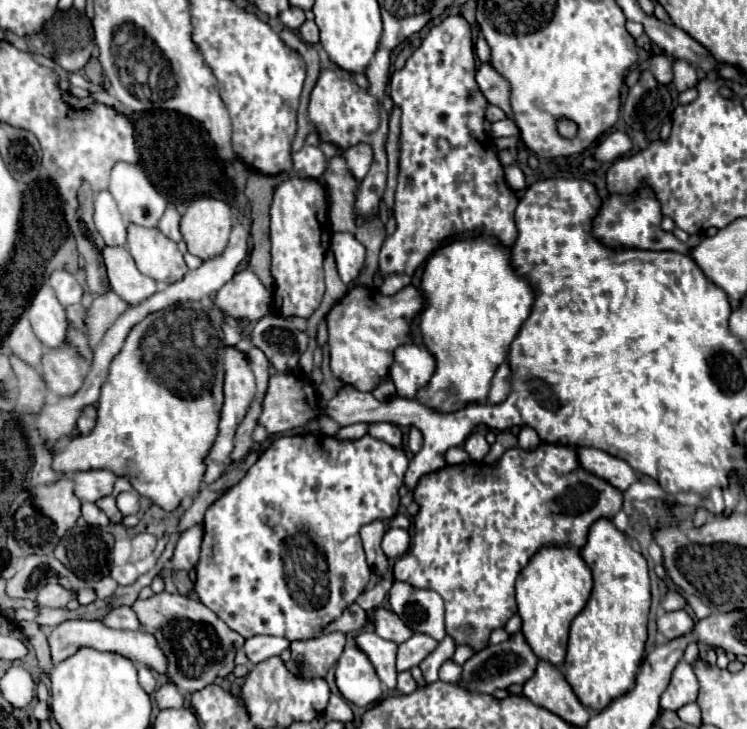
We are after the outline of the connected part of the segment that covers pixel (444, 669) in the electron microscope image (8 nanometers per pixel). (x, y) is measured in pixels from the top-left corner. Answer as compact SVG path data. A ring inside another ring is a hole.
M446 660L440 670L438 670L438 676L442 682L450 682L450 684L456 684L462 680L462 666L456 664L454 660Z

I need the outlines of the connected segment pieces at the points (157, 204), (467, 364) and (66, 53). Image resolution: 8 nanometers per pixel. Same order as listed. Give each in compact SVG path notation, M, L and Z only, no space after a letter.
M118 162L110 174L110 194L114 196L126 224L156 228L168 202L156 192L140 166Z
M478 236L450 242L426 262L420 282L426 306L418 316L418 326L426 348L436 360L436 372L430 382L418 390L416 400L420 404L436 412L456 412L470 404L486 404L494 372L506 360L510 344L518 336L520 326L528 318L534 302L528 282L524 282L518 274L512 274L512 266L508 266L508 254L510 250L500 246L496 238Z
M74 6L68 10L56 10L52 20L48 20L38 34L28 34L28 36L24 36L24 40L26 40L30 52L52 58L66 72L82 70L94 50L92 22L88 20L88 16L84 12L78 12Z

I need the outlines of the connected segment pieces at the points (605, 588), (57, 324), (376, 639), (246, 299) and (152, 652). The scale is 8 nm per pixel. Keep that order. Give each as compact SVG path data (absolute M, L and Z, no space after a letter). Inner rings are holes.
M606 518L592 524L588 542L582 548L582 558L592 570L594 588L586 608L572 620L570 626L570 642L564 660L564 674L566 682L572 686L578 700L592 712L602 712L614 698L630 692L636 684L636 674L640 670L644 642L646 642L646 628L648 628L648 612L650 612L650 578L648 578L648 564L646 558L632 550L626 544L626 536L614 528L614 524Z
M44 284L36 292L30 308L26 310L26 316L32 324L34 334L42 340L46 348L58 348L66 342L70 328L66 308L58 302L56 294L52 294L52 288L48 284Z
M362 632L356 638L356 644L368 654L370 662L374 664L380 680L388 690L396 688L396 642L384 640L374 632Z
M236 272L234 278L216 292L212 304L222 316L260 320L272 314L272 292L254 272Z
M68 620L60 626L56 626L52 630L52 634L48 636L50 642L50 650L52 650L52 662L58 664L66 658L70 658L72 654L76 654L82 646L100 650L100 652L114 652L120 656L126 656L128 660L136 662L136 664L144 664L152 670L156 670L158 674L164 674L168 668L168 658L164 654L164 650L158 646L158 640L154 634L144 632L144 630L114 630L108 628L104 622L88 622L88 620Z

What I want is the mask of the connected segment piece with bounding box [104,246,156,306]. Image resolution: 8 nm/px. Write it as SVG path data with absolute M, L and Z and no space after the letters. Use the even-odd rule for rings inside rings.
M104 248L104 264L112 290L130 306L136 306L156 292L156 282L136 268L126 248Z

